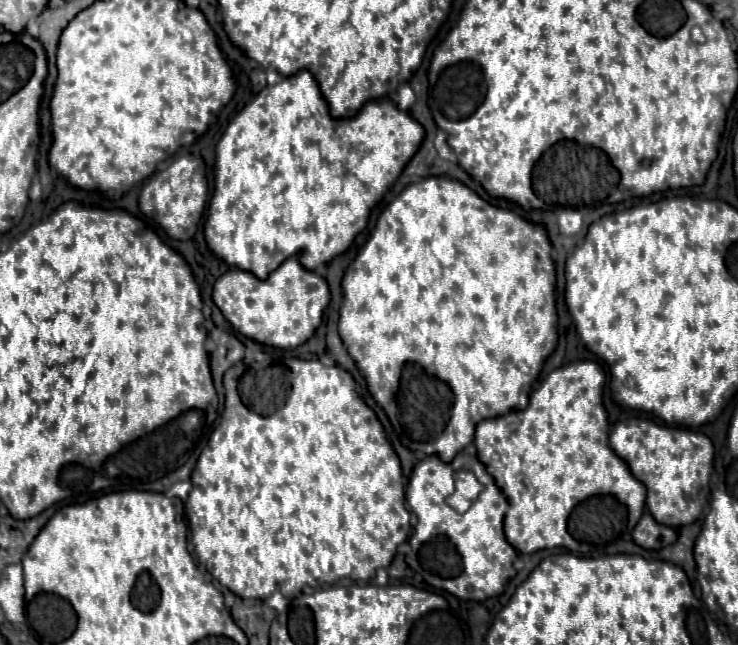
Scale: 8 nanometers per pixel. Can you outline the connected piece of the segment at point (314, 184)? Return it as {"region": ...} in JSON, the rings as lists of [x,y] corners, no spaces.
{"region":[[[300,71],[294,77],[284,77],[282,81],[278,81],[276,85],[268,85],[266,89],[262,89],[258,93],[258,97],[246,105],[228,125],[228,129],[224,131],[218,147],[216,147],[216,187],[214,187],[214,195],[208,207],[208,219],[204,225],[204,235],[206,235],[206,243],[208,247],[222,257],[228,265],[236,265],[244,271],[254,273],[256,277],[268,277],[282,261],[286,261],[290,255],[298,255],[304,263],[306,269],[314,271],[318,265],[324,265],[328,261],[332,261],[336,255],[344,253],[350,243],[354,241],[354,237],[366,227],[370,211],[374,209],[374,205],[382,199],[382,195],[388,191],[388,187],[400,177],[402,169],[406,167],[406,163],[414,157],[414,153],[418,151],[420,143],[424,139],[424,127],[410,115],[404,113],[402,109],[398,109],[390,99],[382,99],[382,101],[370,101],[366,103],[358,115],[350,117],[350,119],[334,119],[328,111],[328,105],[320,93],[318,81],[314,79],[314,75],[310,71]]]}

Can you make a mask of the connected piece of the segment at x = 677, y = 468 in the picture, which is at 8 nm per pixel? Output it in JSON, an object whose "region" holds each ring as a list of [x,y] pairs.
{"region":[[[628,419],[614,427],[610,433],[610,445],[616,455],[630,465],[634,477],[644,481],[648,489],[646,505],[656,521],[682,527],[698,519],[710,493],[714,457],[714,445],[704,433],[692,433],[648,419]]]}

